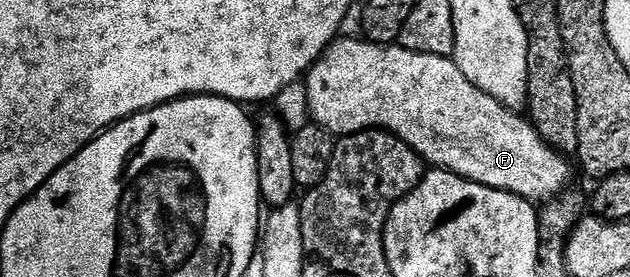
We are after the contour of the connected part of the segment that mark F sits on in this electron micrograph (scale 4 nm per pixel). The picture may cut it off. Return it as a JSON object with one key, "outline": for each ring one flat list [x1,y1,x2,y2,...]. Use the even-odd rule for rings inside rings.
{"outline":[[363,37,344,38,332,42,306,73,308,113,315,126,333,137,373,129,389,131,413,147,425,164,442,171,452,171,471,183,520,195,529,201,554,199,569,186,569,160,543,143,523,114,502,106,494,97,474,86,466,73,458,69,455,58,414,53,399,45,369,43]]}

